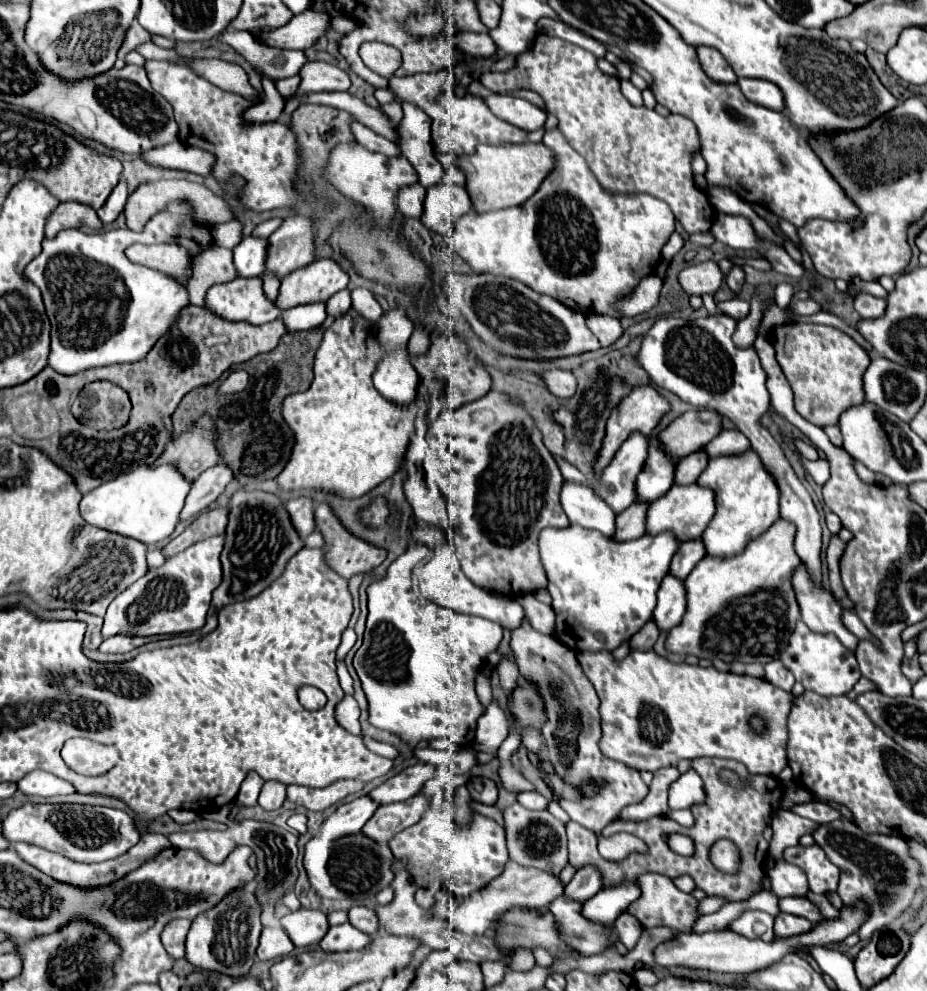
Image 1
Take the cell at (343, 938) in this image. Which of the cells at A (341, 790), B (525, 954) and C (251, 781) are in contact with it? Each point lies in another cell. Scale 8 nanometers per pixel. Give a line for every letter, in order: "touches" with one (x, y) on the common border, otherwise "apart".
A: apart
B: apart
C: apart

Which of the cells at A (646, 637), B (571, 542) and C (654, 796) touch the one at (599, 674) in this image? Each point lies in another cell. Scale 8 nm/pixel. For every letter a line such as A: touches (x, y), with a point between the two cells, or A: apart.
A: touches (642, 650)
B: touches (594, 651)
C: touches (664, 766)

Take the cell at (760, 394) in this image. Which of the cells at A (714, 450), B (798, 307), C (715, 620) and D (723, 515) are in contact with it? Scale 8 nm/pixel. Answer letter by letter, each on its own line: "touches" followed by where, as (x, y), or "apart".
A: touches (746, 437)
B: apart
C: touches (795, 535)
D: touches (772, 477)

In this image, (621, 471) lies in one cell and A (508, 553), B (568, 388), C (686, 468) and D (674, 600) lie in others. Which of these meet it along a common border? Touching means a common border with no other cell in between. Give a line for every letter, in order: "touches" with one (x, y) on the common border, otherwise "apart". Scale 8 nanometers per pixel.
A: apart
B: apart
C: apart
D: apart

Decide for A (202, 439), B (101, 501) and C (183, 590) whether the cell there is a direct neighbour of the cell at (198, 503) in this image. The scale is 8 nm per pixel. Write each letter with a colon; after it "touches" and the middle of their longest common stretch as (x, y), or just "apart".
A: touches (205, 471)
B: touches (184, 502)
C: apart

